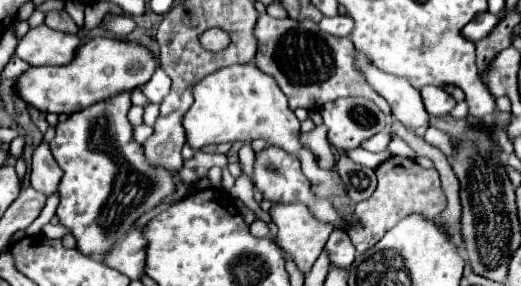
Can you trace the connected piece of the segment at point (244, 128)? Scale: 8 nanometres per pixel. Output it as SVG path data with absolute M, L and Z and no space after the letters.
M233 64L221 68L209 76L205 76L193 88L193 104L189 112L183 116L183 128L187 136L187 144L193 150L199 150L207 144L221 144L221 142L253 142L263 138L271 146L279 146L291 154L297 154L303 164L303 174L311 180L315 194L333 202L333 206L345 214L343 230L353 220L353 204L335 172L321 170L317 166L317 158L311 150L299 144L299 120L287 106L285 94L269 74L263 74L253 64Z

